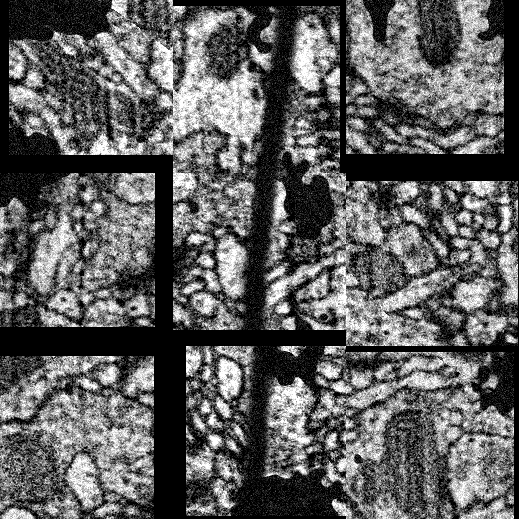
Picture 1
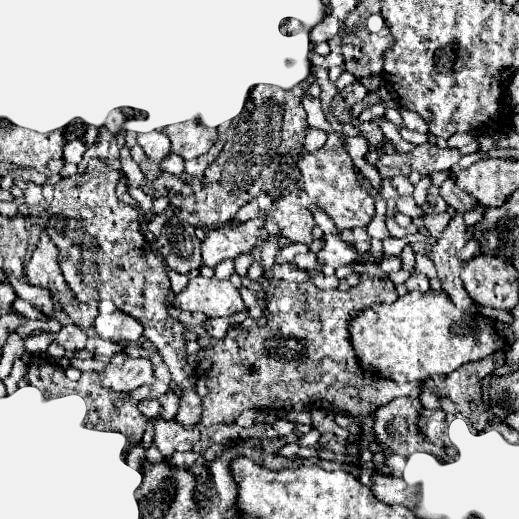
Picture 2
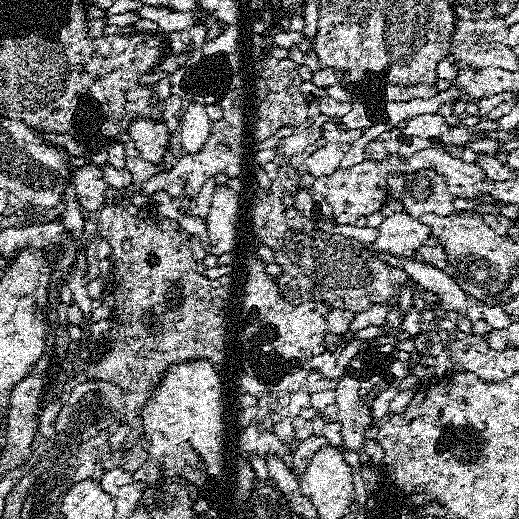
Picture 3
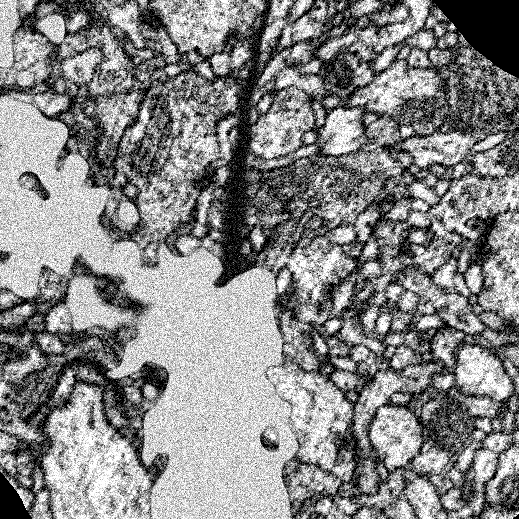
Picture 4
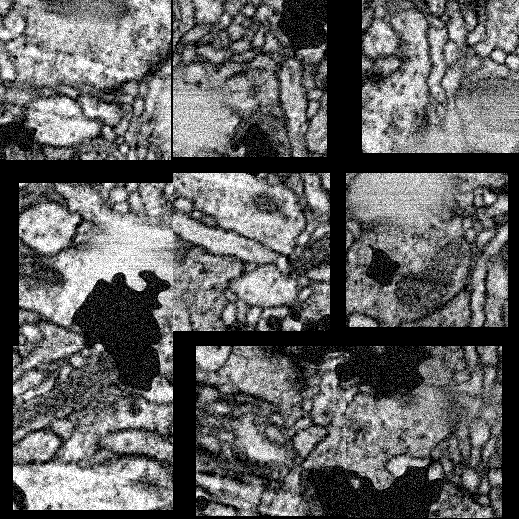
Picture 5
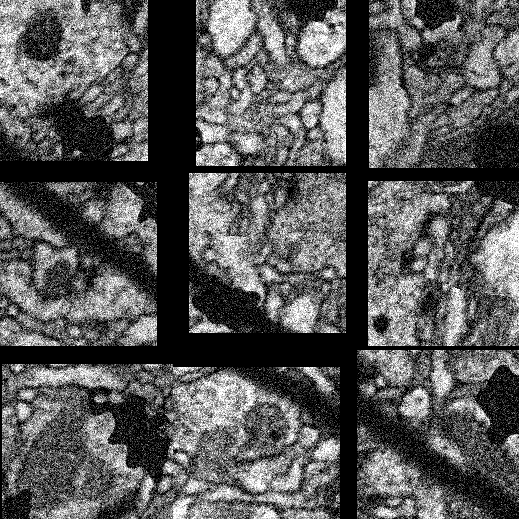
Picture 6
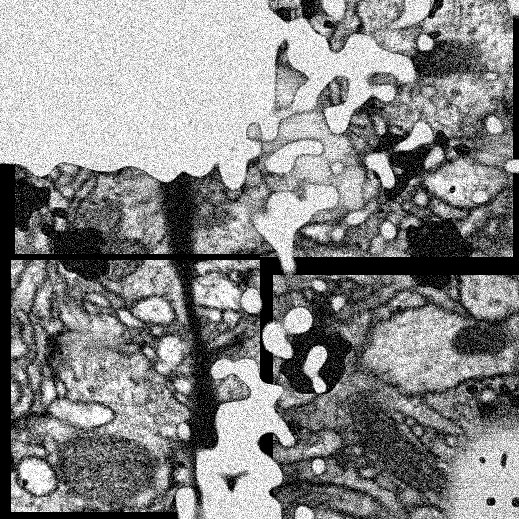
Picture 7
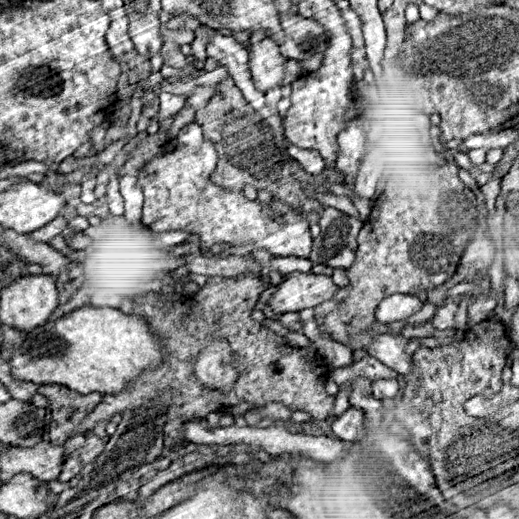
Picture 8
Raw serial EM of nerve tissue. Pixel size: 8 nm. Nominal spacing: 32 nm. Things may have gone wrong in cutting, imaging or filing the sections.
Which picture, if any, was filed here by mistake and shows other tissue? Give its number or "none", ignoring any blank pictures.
none

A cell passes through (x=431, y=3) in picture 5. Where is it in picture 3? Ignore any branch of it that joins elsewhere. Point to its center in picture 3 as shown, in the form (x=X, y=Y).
(x=493, y=169)

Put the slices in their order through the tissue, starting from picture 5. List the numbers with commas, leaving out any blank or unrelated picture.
5, 1, 7, 8, 6, 3, 2, 4

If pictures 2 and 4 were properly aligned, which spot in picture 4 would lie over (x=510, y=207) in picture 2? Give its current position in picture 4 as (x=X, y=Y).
(x=469, y=402)

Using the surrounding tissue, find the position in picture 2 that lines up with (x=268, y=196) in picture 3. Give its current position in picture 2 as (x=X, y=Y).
(x=189, y=205)

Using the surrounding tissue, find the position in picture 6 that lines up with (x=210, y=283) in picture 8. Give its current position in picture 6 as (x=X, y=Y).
(x=274, y=216)

